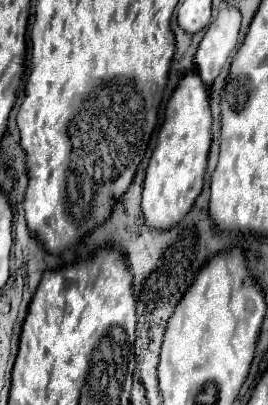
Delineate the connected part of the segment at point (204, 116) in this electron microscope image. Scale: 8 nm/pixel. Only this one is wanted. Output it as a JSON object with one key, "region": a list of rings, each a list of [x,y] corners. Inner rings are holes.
{"region":[[[189,70],[173,92],[165,122],[159,130],[157,146],[147,166],[143,184],[143,214],[147,226],[155,230],[169,230],[179,224],[193,208],[195,198],[203,188],[203,176],[207,166],[207,154],[211,146],[211,108],[203,80],[195,70]]]}

